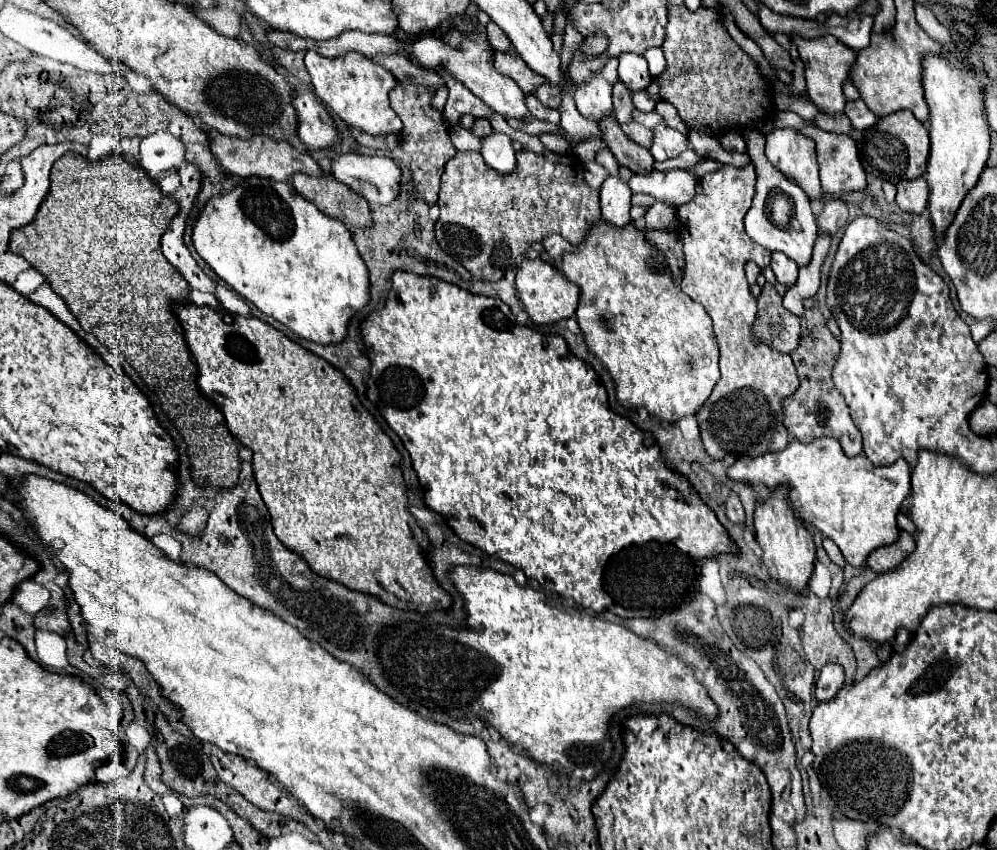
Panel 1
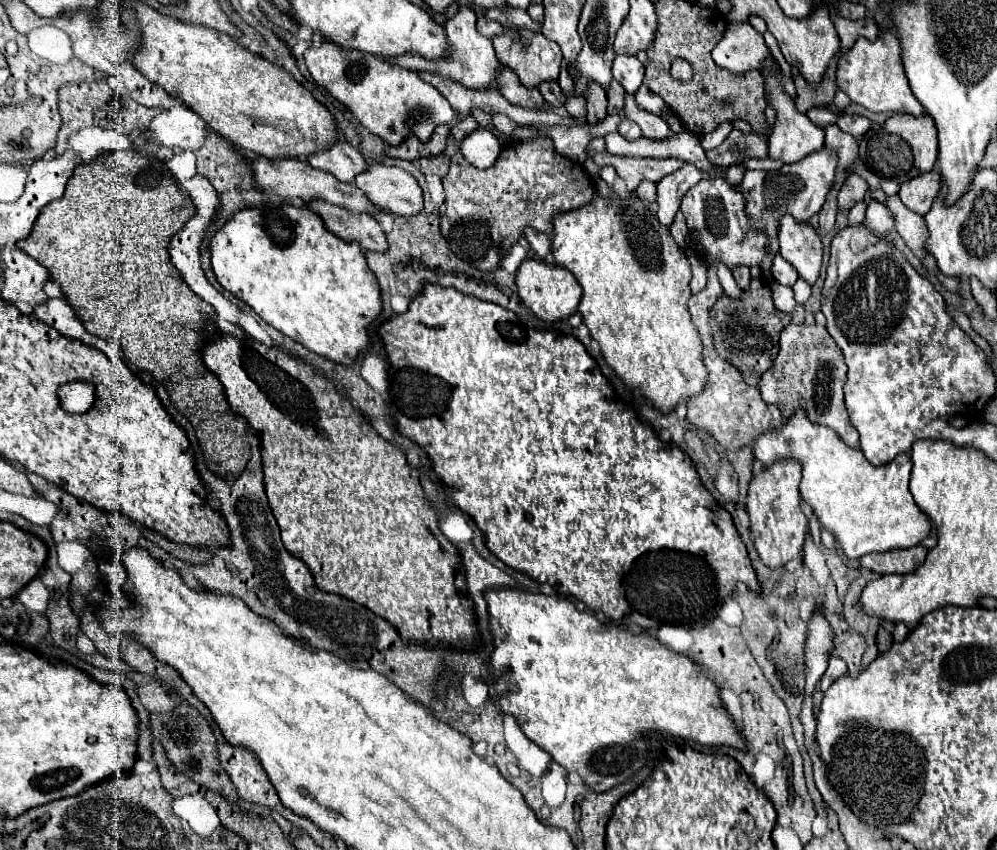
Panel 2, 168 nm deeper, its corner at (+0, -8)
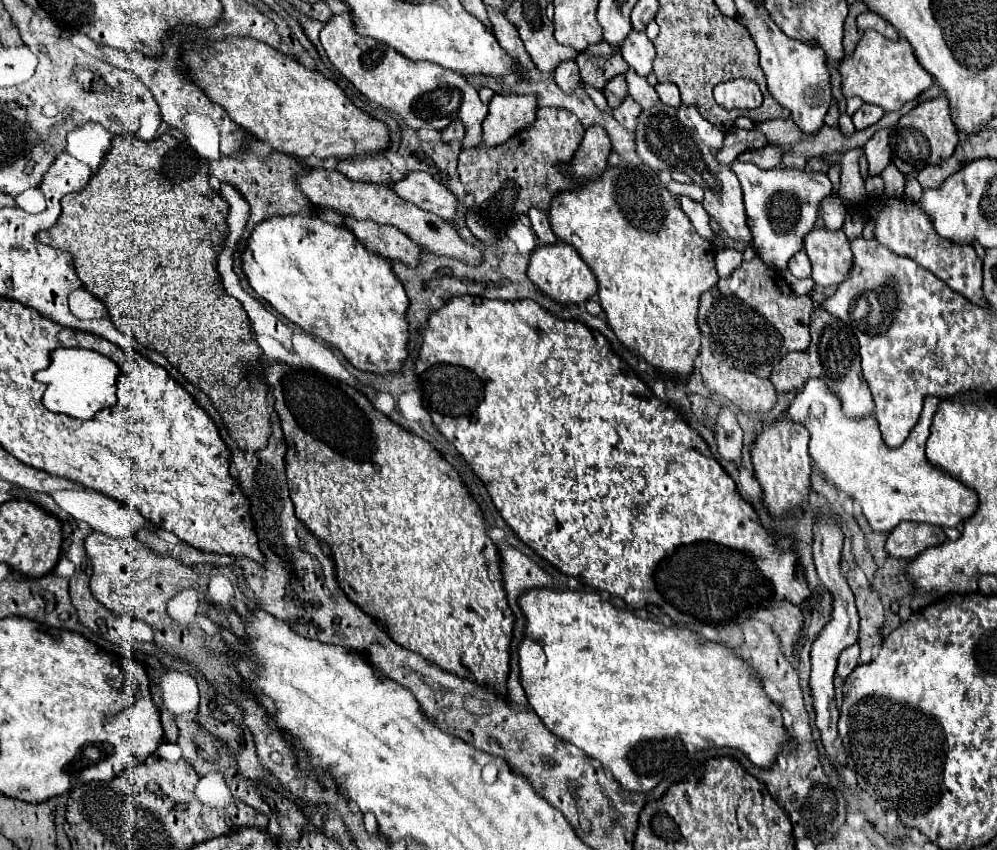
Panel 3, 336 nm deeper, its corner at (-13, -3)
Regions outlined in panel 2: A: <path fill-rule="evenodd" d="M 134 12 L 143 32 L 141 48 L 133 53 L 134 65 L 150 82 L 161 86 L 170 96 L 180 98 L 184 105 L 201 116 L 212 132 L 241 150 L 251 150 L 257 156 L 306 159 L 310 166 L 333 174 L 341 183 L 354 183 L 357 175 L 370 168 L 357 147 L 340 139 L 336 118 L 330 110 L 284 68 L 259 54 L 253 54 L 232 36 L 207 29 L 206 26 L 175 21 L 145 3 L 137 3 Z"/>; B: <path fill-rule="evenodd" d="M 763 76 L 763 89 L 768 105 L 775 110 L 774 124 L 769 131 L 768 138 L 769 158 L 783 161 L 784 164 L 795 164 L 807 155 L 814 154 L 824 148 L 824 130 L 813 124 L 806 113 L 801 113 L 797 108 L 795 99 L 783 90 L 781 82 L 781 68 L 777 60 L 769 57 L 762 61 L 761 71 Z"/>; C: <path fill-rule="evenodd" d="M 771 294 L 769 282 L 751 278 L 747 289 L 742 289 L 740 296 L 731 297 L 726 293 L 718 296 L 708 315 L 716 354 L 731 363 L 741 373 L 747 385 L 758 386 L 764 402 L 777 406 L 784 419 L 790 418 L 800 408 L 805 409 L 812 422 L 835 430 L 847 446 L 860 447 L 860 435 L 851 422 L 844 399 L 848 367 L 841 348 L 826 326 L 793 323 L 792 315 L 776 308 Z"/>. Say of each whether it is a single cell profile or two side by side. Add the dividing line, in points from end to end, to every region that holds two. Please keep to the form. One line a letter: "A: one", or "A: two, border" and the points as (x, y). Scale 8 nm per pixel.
A: two, border (340, 139), (325, 150), (311, 154), (307, 159)
B: one
C: two, border (791, 322), (779, 333), (777, 355), (760, 376), (758, 385)

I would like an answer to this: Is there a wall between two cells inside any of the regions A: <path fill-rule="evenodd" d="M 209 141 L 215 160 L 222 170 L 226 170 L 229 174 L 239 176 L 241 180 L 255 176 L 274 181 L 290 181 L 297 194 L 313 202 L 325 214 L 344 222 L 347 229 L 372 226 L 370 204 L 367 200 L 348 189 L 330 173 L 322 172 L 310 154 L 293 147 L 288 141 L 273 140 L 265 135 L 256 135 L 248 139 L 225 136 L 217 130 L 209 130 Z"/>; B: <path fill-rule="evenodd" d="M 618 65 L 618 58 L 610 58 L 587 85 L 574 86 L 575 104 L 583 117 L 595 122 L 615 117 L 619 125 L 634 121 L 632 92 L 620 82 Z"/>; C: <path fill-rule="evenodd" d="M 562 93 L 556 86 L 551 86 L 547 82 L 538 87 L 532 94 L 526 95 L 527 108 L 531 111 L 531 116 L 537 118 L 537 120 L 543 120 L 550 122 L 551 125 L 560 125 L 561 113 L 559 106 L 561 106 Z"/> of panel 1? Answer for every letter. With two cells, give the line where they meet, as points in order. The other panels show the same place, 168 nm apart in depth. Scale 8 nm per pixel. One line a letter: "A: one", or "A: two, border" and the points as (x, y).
A: two, border (322, 173), (310, 175), (308, 173), (296, 172), (290, 180)
B: two, border (619, 81), (612, 86), (611, 91), (614, 116)
C: two, border (532, 92), (544, 106), (557, 109)

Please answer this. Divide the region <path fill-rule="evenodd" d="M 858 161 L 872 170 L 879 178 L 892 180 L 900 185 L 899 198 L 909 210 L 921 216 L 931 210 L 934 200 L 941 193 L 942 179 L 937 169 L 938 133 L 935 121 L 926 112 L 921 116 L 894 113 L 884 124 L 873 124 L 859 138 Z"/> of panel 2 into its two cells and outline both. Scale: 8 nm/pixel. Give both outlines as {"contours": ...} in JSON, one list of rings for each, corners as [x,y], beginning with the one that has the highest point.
{"contours":[[[[926,112],[921,116],[894,113],[884,124],[873,124],[872,128],[859,138],[857,145],[858,161],[879,178],[892,180],[899,185],[937,168],[938,133],[935,121]]],[[[935,168],[900,185],[898,196],[909,210],[923,216],[931,210],[931,205],[941,193],[941,188],[941,174]]]]}

